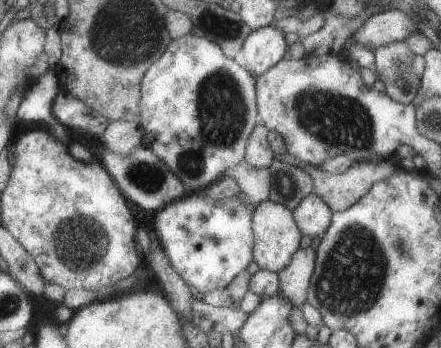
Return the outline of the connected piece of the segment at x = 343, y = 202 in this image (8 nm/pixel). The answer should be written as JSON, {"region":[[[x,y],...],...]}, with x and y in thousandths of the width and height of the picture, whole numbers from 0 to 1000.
{"region":[[[651,437],[644,443],[621,448],[626,460],[635,460],[642,471],[667,474],[703,506],[710,520],[707,555],[721,563],[744,598],[751,612],[773,609],[789,601],[798,586],[805,586],[855,520],[884,509],[896,491],[893,477],[884,471],[880,457],[857,457],[855,463],[823,463],[798,471],[789,489],[773,500],[741,500],[728,494],[717,480],[680,463]]]}

